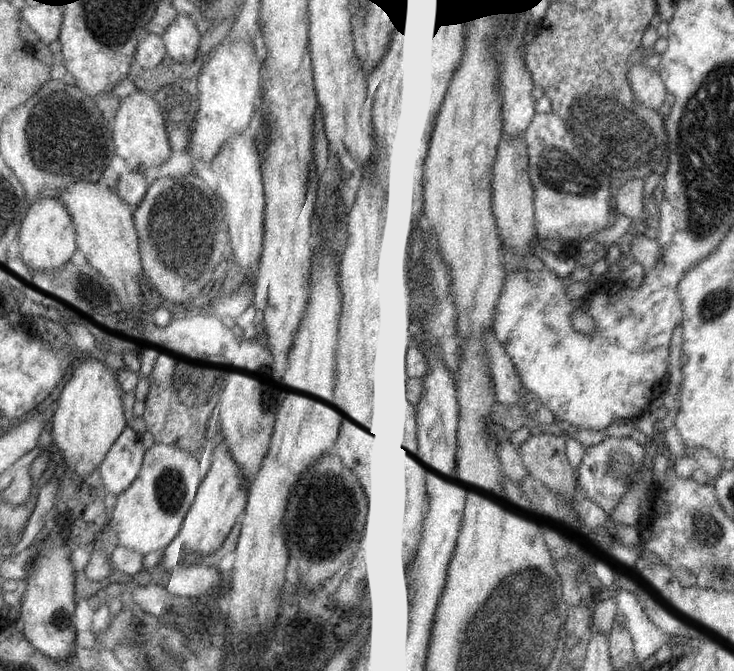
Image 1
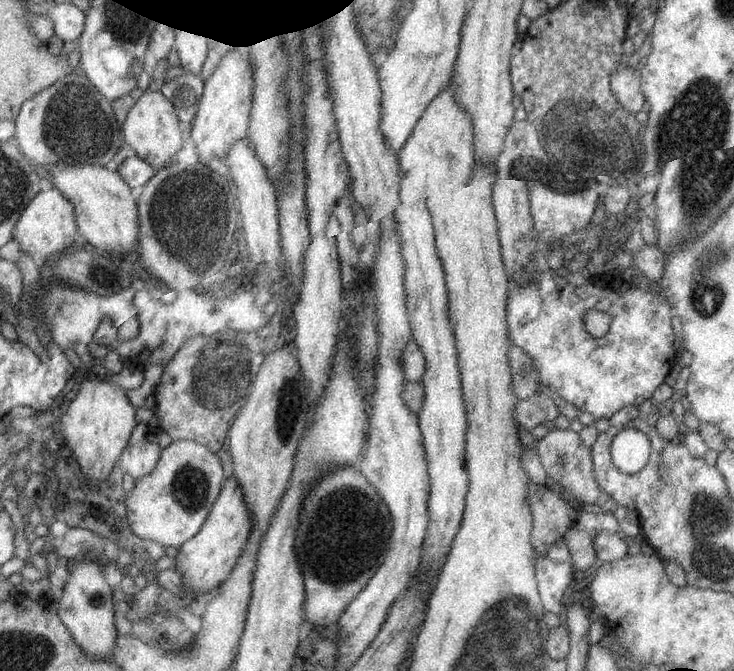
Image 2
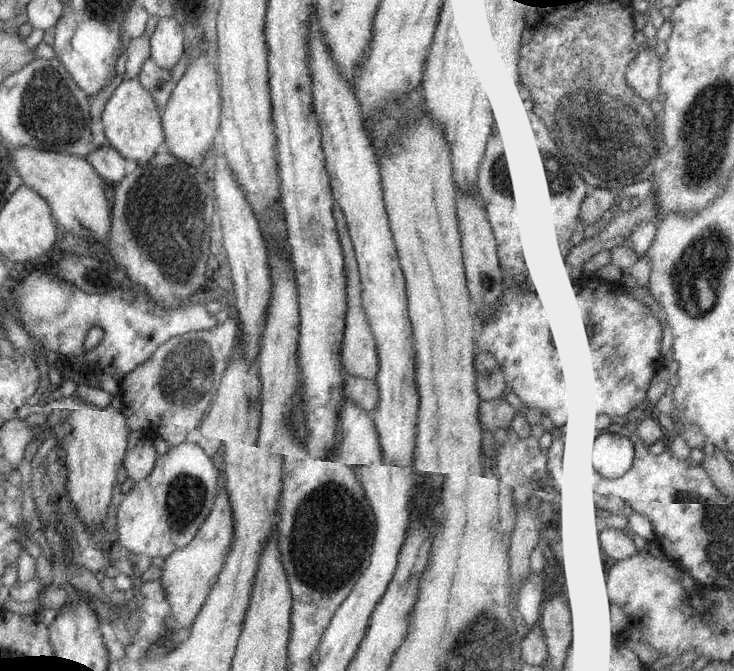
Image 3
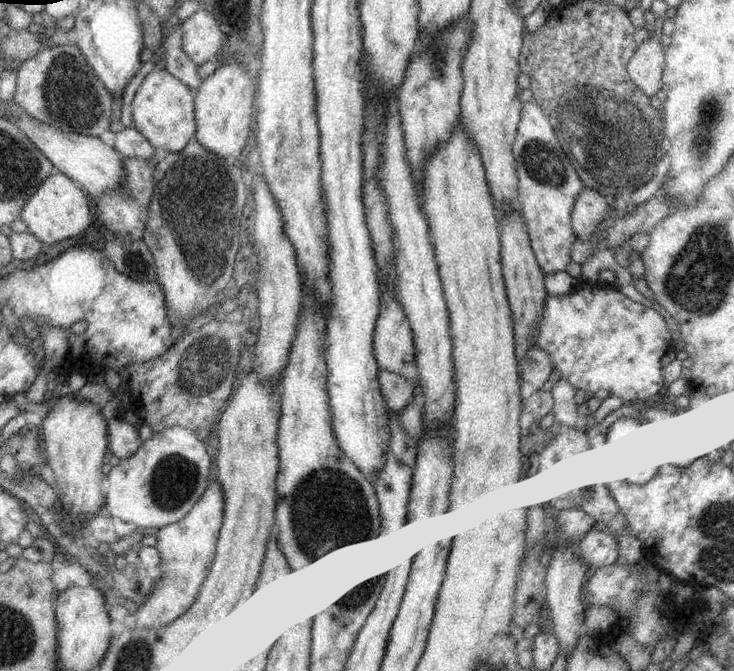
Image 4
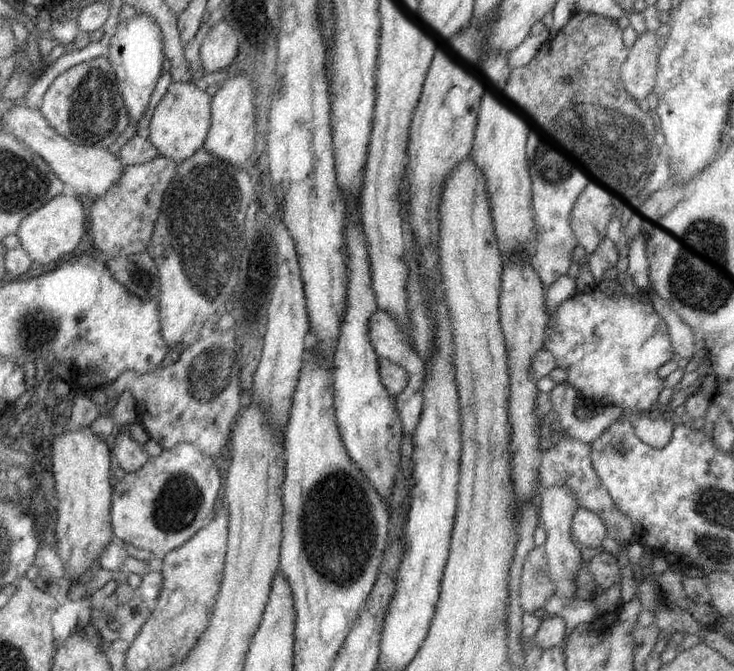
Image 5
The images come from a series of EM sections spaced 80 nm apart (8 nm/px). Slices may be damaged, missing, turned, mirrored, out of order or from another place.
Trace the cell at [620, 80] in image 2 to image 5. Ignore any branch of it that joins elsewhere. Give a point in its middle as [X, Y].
[638, 72]

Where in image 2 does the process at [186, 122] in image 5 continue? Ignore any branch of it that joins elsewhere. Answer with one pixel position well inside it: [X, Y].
[151, 128]

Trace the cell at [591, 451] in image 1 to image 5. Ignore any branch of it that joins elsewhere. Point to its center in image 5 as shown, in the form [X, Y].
[686, 501]

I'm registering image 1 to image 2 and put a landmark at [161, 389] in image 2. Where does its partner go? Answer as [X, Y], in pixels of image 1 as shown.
[146, 392]

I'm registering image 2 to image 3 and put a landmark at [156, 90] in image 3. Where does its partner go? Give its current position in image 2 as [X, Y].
[181, 101]

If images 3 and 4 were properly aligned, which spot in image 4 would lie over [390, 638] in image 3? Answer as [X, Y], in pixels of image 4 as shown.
[404, 659]

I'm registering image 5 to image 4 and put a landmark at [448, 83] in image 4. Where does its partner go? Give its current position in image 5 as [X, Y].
[468, 86]

